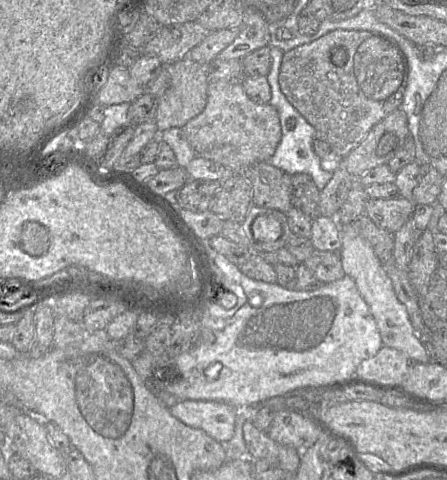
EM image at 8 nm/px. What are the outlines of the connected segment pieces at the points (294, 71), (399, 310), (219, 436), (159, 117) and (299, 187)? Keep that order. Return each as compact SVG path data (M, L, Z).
M336 29L319 39L284 53L280 67L280 88L288 101L324 136L336 158L343 159L370 130L401 107L408 81L408 62L397 42L375 31Z
M354 224L340 225L341 247L338 251L345 275L351 277L366 302L380 332L383 345L401 351L411 363L429 363L431 361L422 336L413 327L405 306L396 296L392 281L389 278L383 263L375 254L370 243L363 238Z
M183 400L169 410L185 425L205 431L222 444L226 444L234 436L238 410L225 402Z
M188 57L169 65L169 86L157 100L155 125L159 133L170 128L182 128L199 115L207 103L209 75L207 66L200 65Z
M306 173L292 175L291 205L313 218L320 215L321 191L316 186L313 178Z

